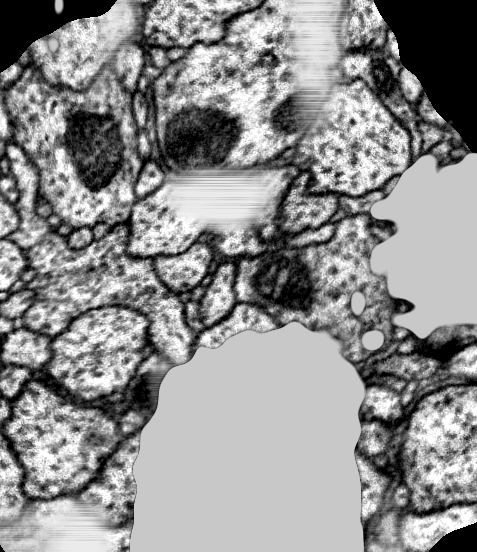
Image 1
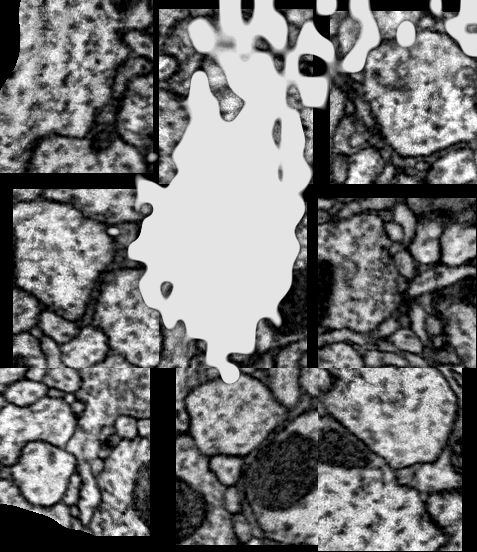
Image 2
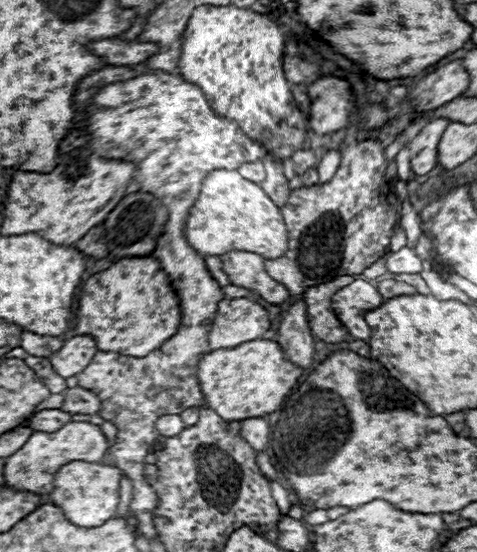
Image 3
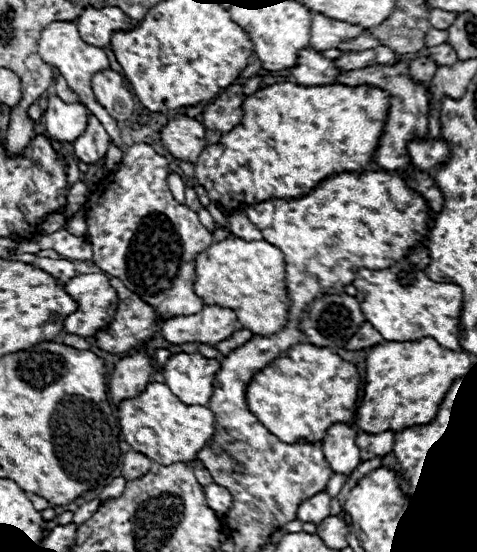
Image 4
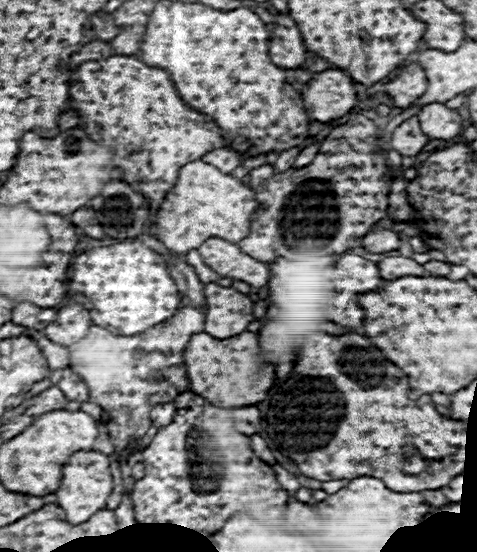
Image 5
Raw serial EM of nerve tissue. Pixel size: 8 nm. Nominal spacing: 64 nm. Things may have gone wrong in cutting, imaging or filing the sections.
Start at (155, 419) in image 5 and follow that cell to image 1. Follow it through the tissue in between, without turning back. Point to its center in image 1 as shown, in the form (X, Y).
(79, 238)

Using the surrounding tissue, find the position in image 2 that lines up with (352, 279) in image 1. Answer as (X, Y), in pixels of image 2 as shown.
(356, 289)

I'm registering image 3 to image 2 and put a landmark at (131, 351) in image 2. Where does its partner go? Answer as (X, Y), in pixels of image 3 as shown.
(122, 344)

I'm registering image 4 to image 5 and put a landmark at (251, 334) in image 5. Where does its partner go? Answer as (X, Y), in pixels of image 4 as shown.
(157, 385)

